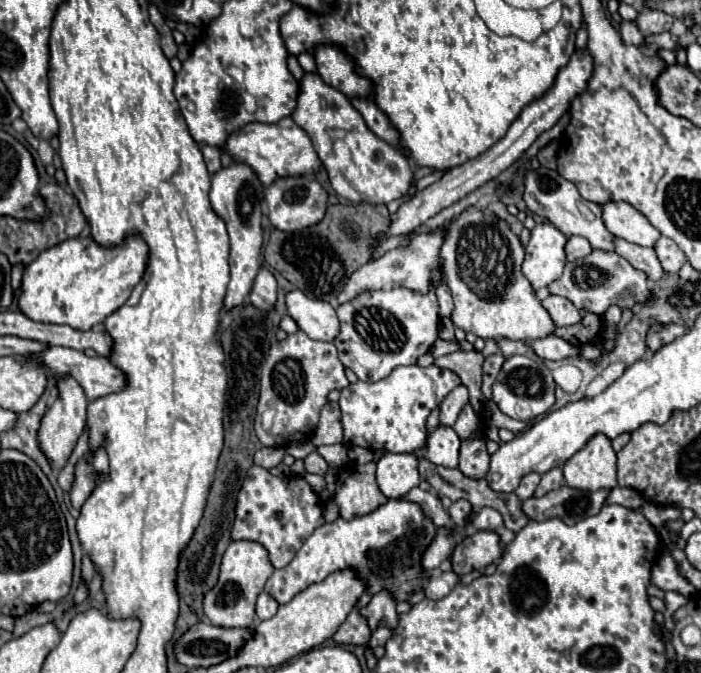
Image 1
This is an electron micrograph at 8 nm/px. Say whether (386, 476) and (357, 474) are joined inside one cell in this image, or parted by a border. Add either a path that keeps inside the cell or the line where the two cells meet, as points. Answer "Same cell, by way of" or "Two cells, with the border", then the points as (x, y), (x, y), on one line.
Two cells, with the border (376, 463), (377, 485), (379, 486), (381, 493), (383, 493), (383, 495), (385, 495), (385, 497), (388, 497), (390, 500)

